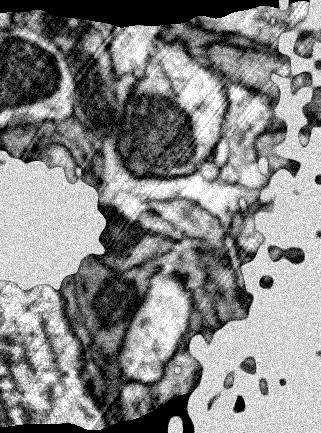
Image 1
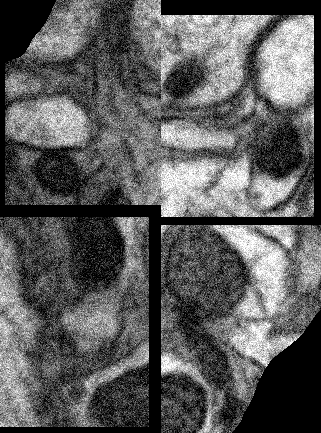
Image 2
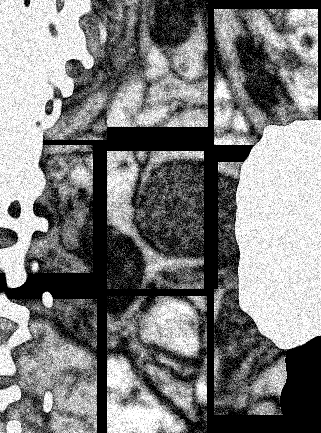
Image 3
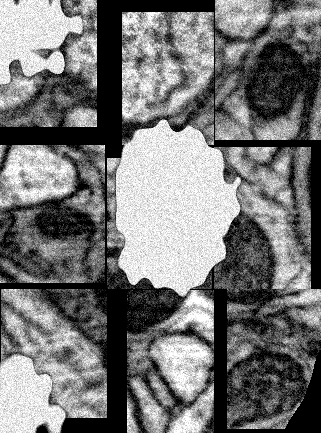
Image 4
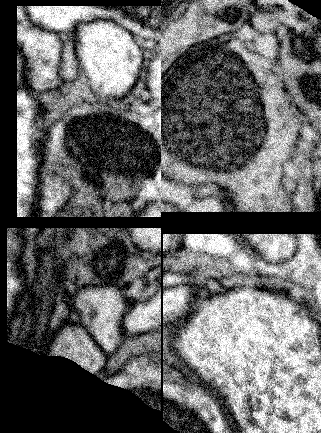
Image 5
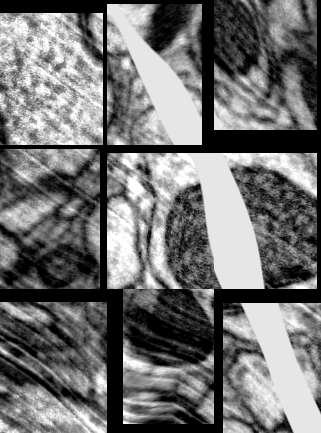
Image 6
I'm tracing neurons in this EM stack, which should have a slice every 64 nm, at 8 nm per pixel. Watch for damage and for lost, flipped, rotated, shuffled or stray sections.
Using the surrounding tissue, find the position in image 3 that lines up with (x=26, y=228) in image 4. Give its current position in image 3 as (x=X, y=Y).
(x=0, y=239)

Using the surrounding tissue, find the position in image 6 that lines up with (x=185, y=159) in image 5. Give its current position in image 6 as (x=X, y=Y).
(x=169, y=244)

